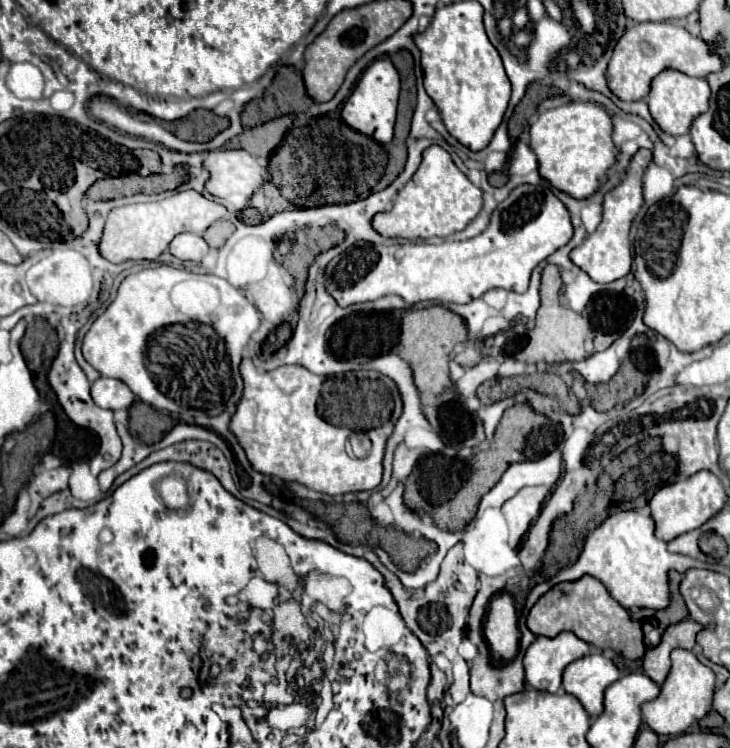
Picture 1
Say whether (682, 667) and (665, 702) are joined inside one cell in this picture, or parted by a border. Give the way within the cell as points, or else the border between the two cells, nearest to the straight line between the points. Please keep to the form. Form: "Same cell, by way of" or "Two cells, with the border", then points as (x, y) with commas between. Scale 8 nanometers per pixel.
Same cell, by way of (682, 687)

